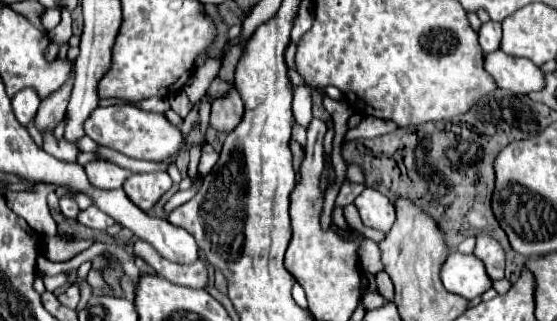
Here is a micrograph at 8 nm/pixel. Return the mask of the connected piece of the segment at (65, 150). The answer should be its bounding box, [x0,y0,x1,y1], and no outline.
[42,128,78,162]

